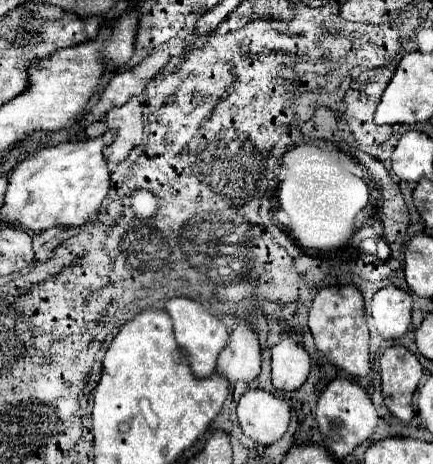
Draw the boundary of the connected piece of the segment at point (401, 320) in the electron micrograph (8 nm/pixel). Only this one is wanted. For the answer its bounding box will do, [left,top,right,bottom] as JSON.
[370,286,412,340]

